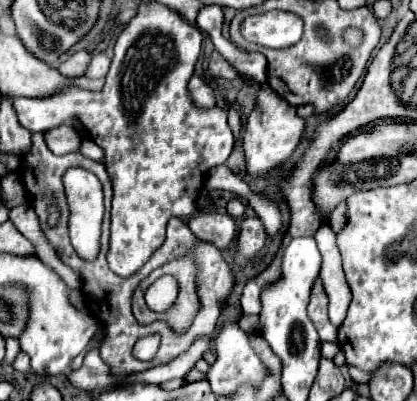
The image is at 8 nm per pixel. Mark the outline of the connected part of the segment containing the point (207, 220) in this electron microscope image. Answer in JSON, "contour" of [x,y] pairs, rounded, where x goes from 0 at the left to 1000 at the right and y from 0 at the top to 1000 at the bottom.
{"contour":[[[470,529],[451,549],[451,569],[465,579],[470,594],[489,603],[518,608],[528,623],[561,603],[566,594],[566,554],[547,534],[523,529]]]}

